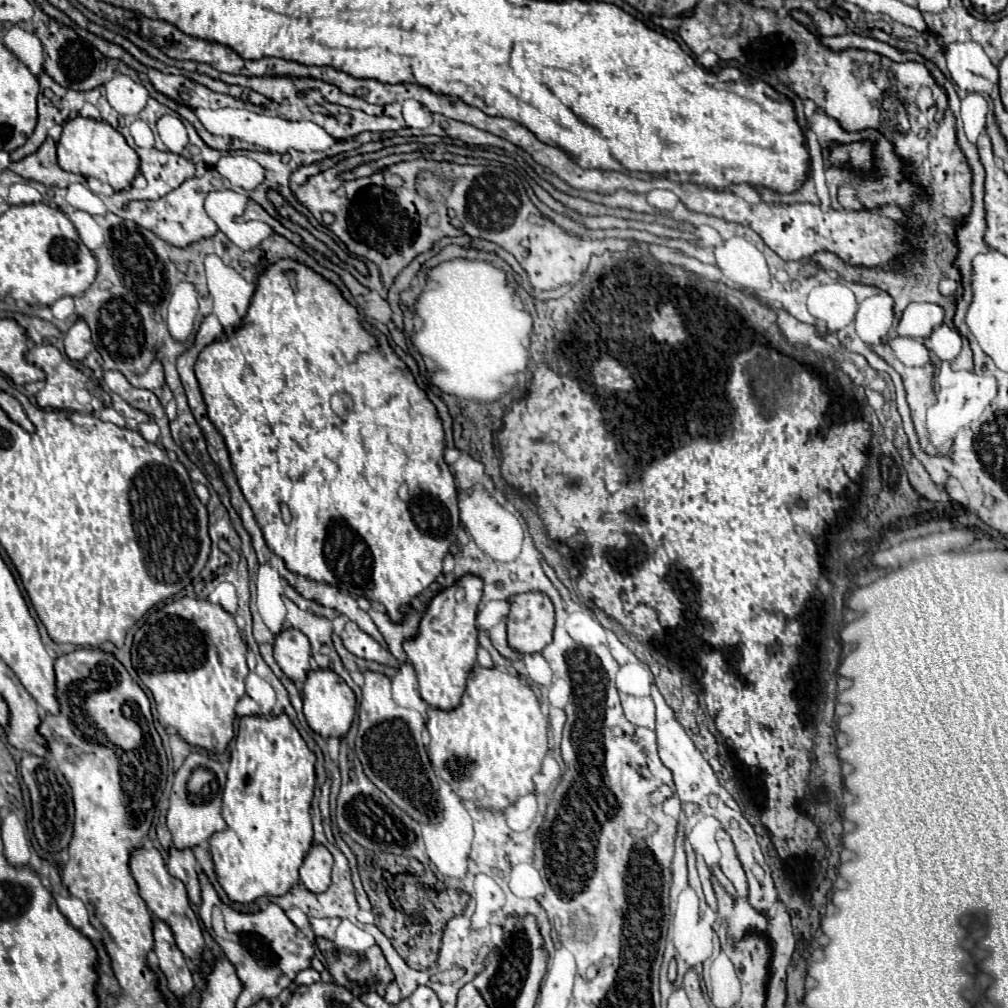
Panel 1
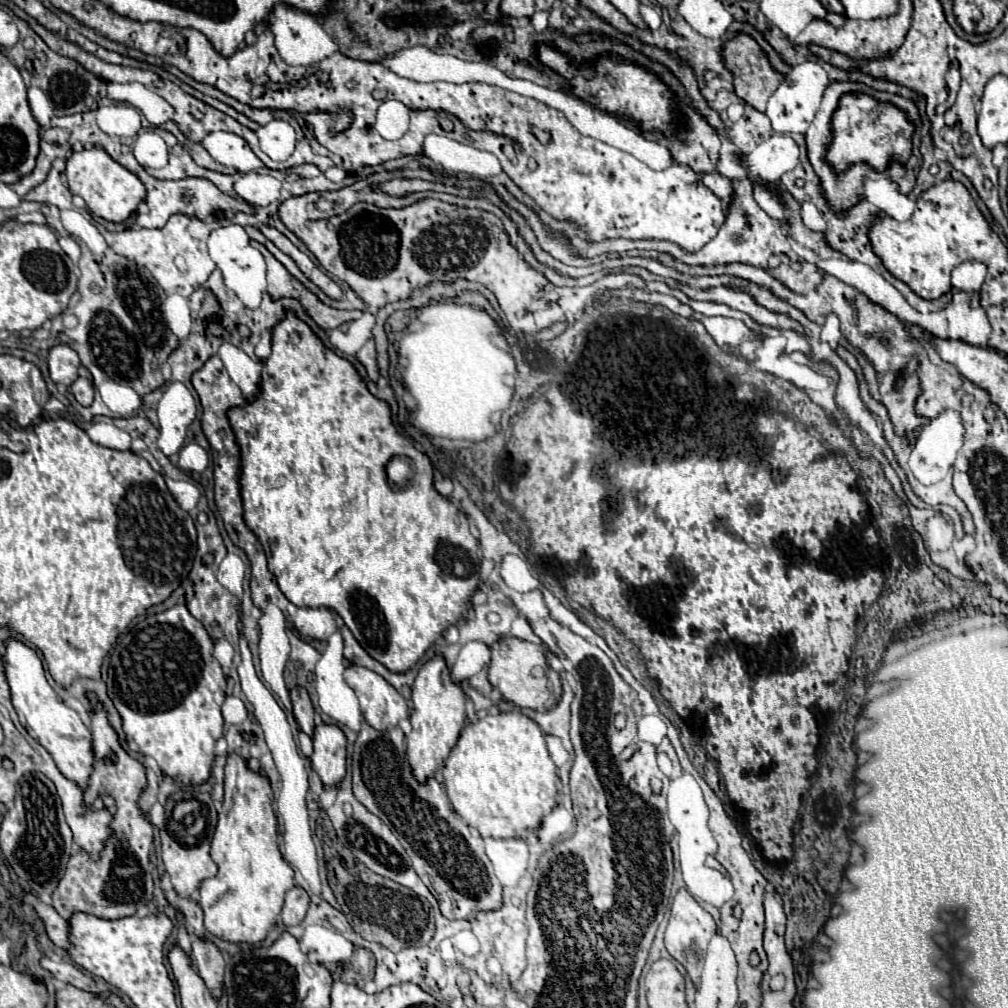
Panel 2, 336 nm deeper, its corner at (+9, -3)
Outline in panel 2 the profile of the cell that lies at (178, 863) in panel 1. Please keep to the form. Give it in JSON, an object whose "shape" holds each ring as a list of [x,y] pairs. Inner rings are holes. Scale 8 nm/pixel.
{"shape":[[[200,938],[192,940],[192,960],[194,966],[208,986],[214,1000],[220,1000],[224,990],[224,960],[218,948],[210,942],[204,942]]]}

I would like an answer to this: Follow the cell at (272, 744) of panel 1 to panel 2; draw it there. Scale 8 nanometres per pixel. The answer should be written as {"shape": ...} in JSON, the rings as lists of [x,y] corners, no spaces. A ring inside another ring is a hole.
{"shape":[[[236,754],[228,756],[224,802],[210,856],[218,864],[218,874],[200,886],[200,906],[208,934],[232,944],[262,942],[278,922],[286,890],[294,888],[294,870],[278,850],[270,782],[252,772]]]}

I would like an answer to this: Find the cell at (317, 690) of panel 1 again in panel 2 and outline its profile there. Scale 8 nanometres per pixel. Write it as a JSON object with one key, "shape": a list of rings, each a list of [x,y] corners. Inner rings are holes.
{"shape":[[[318,724],[314,732],[312,768],[324,786],[338,786],[346,776],[346,738],[338,726]]]}

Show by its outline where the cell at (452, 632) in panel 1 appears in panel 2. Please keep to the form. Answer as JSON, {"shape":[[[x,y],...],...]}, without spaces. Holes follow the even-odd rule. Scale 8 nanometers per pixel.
{"shape":[[[442,656],[426,662],[416,676],[412,690],[412,732],[406,736],[408,742],[408,764],[414,778],[424,784],[434,778],[434,772],[444,766],[450,750],[456,746],[462,728],[466,726],[466,694],[458,684],[452,682],[450,670]]]}

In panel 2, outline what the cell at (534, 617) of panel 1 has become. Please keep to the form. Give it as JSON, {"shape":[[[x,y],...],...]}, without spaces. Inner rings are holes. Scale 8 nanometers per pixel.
{"shape":[[[506,636],[492,646],[492,662],[490,662],[490,670],[488,670],[488,680],[494,688],[500,690],[504,700],[512,702],[518,708],[530,708],[530,710],[546,712],[546,710],[552,710],[562,696],[560,676],[546,662],[546,648],[540,644],[532,644],[532,642],[514,638],[514,636]],[[534,666],[544,668],[542,678],[530,676],[530,670]]]}

